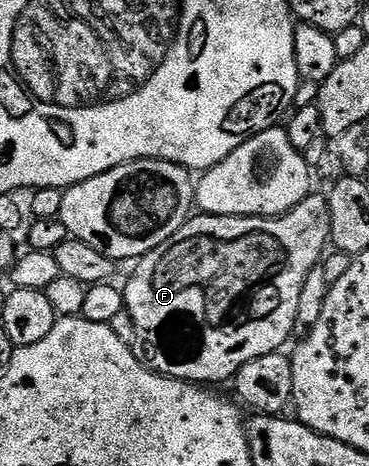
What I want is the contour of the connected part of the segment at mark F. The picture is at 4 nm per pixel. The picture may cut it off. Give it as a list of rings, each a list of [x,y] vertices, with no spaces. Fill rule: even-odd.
[[[312,192],[308,194],[307,198],[301,204],[297,204],[289,211],[288,214],[280,214],[278,218],[256,218],[254,216],[244,216],[241,214],[205,214],[202,212],[196,213],[194,216],[187,219],[186,224],[171,237],[168,246],[158,246],[153,248],[144,258],[138,259],[134,263],[135,271],[131,274],[131,279],[128,280],[127,286],[123,290],[123,301],[125,309],[129,312],[129,316],[133,316],[133,324],[137,328],[137,336],[139,341],[137,343],[137,353],[144,366],[149,370],[154,370],[157,374],[162,374],[164,378],[177,378],[181,382],[188,384],[211,384],[207,382],[223,382],[234,379],[235,374],[242,366],[249,364],[249,360],[257,360],[257,356],[269,356],[270,354],[282,351],[283,345],[287,342],[287,337],[290,334],[296,333],[295,321],[297,320],[297,304],[301,301],[301,288],[305,288],[305,276],[309,276],[309,272],[313,272],[315,266],[320,265],[325,257],[325,251],[328,249],[331,241],[331,217],[329,216],[329,204],[326,197],[321,193]]]

